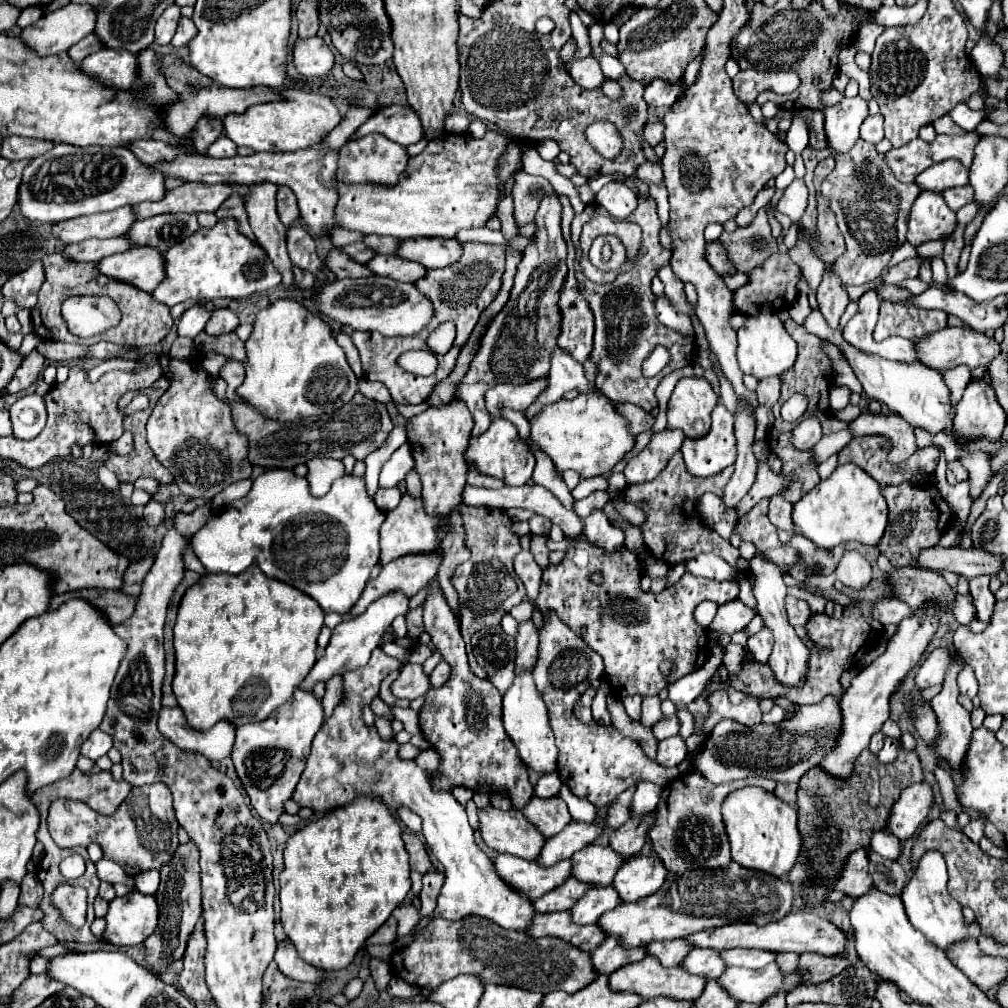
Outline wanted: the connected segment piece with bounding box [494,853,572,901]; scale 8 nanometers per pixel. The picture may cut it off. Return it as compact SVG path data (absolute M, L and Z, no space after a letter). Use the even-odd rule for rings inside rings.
M504 853L496 857L494 867L506 883L530 895L532 901L572 877L570 859L558 861L558 865L552 865L552 867L544 867L544 865L538 865L538 861L526 861L526 859Z

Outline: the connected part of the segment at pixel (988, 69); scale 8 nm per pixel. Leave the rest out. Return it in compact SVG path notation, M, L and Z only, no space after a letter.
M980 37L978 43L974 45L970 57L972 57L976 69L978 69L984 77L986 77L986 75L998 77L998 69L1002 67L1002 51L1000 51L1000 47L998 47L994 41Z

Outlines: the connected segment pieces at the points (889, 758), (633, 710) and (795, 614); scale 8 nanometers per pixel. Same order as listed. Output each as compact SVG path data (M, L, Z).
M886 737L886 739L884 739L884 747L882 747L880 753L878 753L878 759L880 759L882 763L892 763L892 761L896 759L896 755L898 755L896 747L898 747L898 743L896 743L894 739Z
M634 695L634 697L624 697L622 703L624 703L624 707L626 707L628 717L634 719L634 721L640 721L640 703L642 703L642 697L638 697L638 695Z
M786 597L786 611L788 611L788 621L792 625L806 625L806 621L812 615L810 605L806 601L800 601L794 597Z

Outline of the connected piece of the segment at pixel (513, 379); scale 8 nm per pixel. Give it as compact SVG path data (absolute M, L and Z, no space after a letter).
M558 195L544 197L536 213L536 233L534 247L526 249L514 277L514 287L504 309L488 325L480 349L470 363L470 371L458 385L458 397L468 405L474 417L472 437L484 433L490 427L490 415L484 409L484 393L498 383L526 385L548 377L550 357L558 347L558 333L562 329L562 313L558 309L558 297L568 273L568 249L560 231L562 205Z

